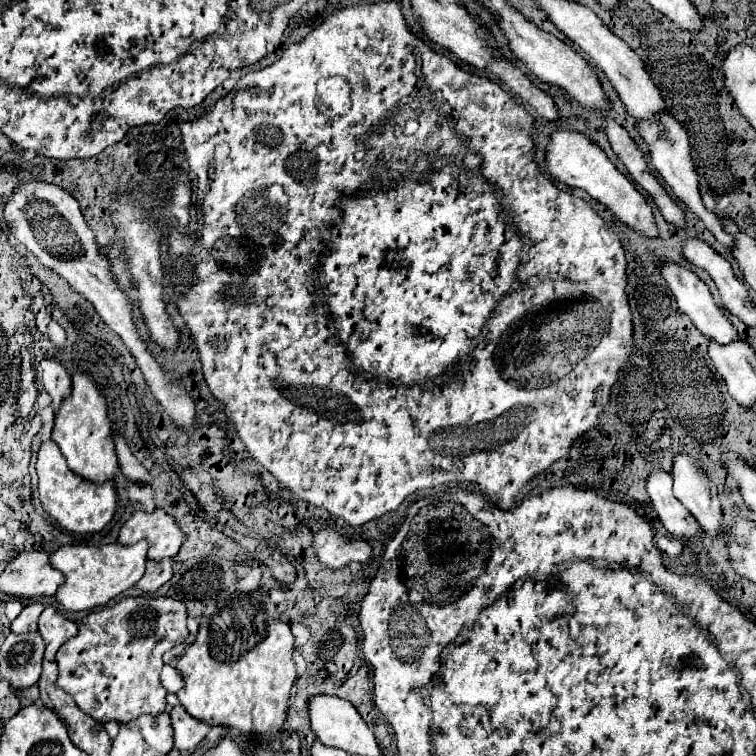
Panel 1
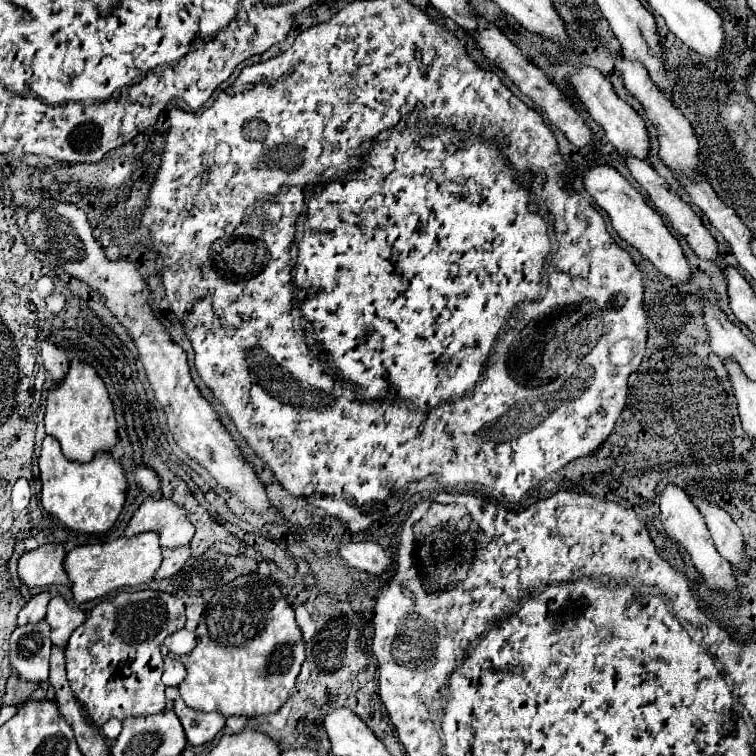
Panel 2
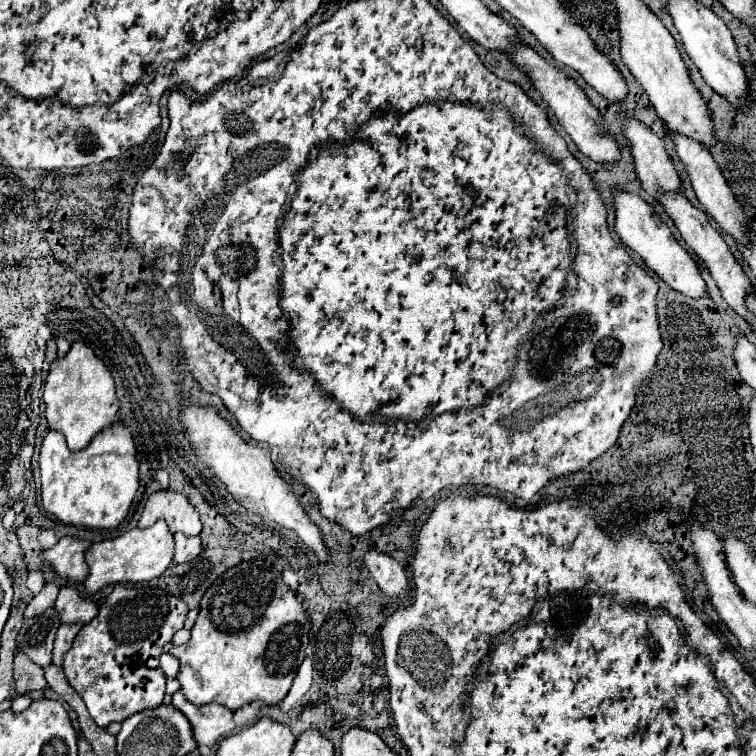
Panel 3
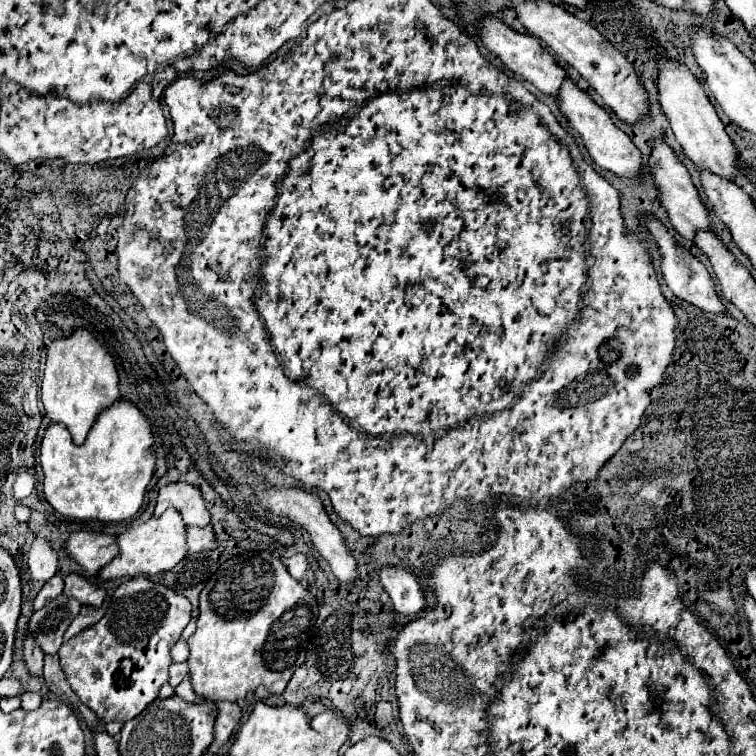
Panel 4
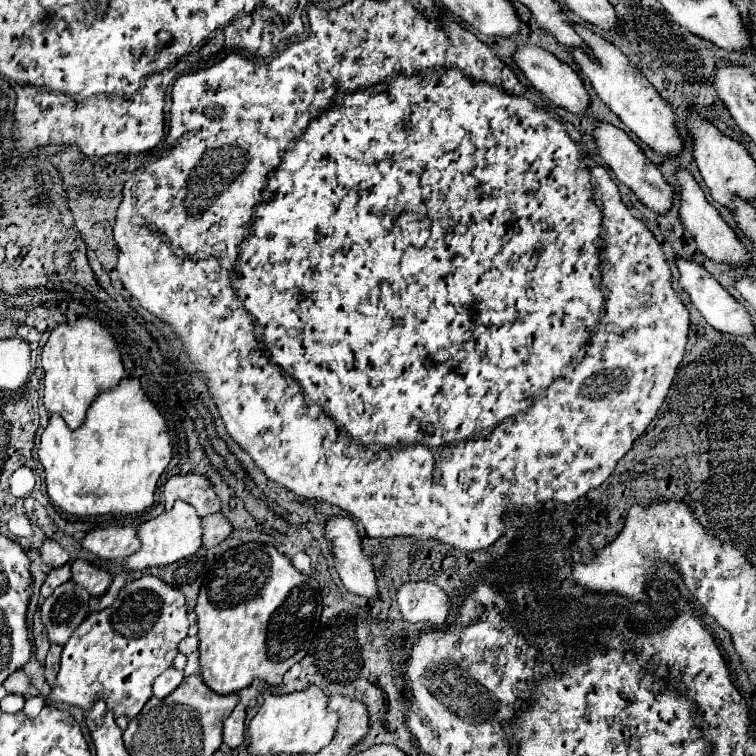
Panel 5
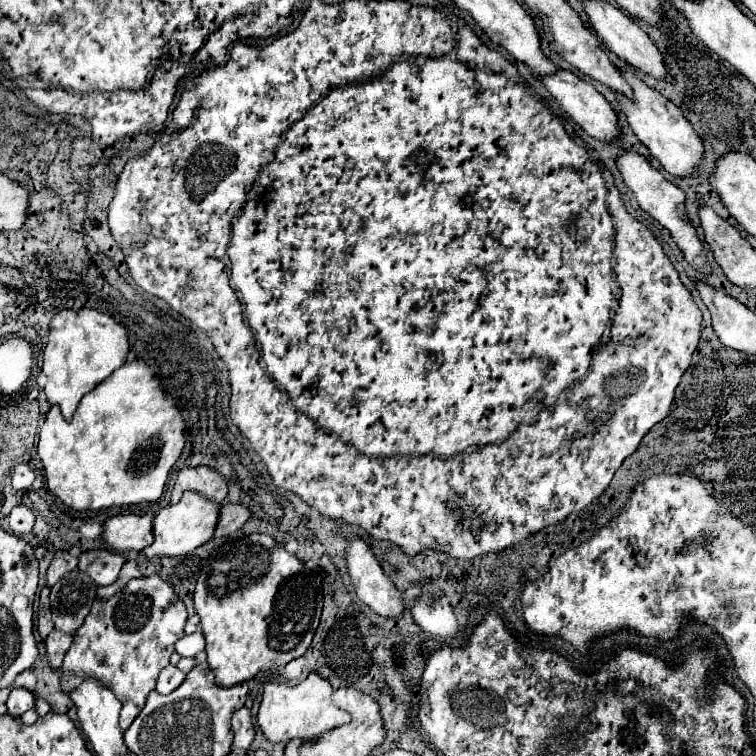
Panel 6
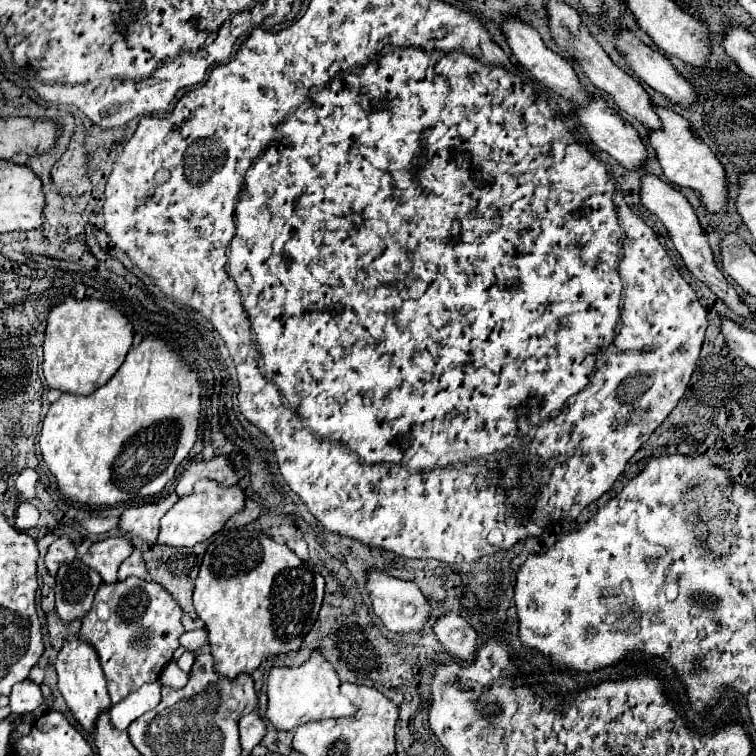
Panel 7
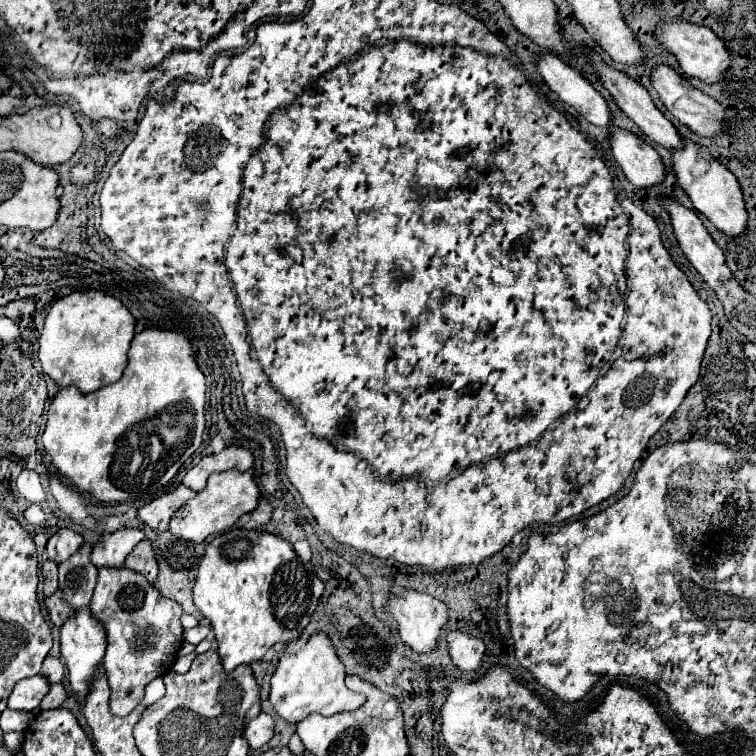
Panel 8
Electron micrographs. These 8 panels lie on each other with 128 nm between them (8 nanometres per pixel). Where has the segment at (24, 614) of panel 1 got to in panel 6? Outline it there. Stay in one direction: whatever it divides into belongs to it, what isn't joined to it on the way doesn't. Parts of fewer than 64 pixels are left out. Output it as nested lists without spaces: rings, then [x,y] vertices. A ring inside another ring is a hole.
[[[58,550],[58,552],[54,554],[54,560],[52,560],[52,564],[50,564],[50,568],[48,568],[48,574],[46,574],[46,586],[52,588],[62,576],[66,576],[68,572],[72,572],[76,566],[78,566],[78,558],[74,558],[74,556],[68,554],[68,552]]]

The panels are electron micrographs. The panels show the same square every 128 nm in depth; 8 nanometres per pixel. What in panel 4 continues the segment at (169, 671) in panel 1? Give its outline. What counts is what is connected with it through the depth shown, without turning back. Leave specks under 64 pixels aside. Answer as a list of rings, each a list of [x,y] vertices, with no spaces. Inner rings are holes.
[[[180,640],[172,648],[172,662],[186,662],[186,660],[188,660],[188,646],[184,640]]]

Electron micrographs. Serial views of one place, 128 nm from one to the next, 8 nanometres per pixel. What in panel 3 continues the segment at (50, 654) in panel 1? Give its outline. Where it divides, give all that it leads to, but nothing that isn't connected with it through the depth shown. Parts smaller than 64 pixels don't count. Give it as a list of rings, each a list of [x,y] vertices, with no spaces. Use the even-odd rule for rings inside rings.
[[[62,586],[54,604],[60,624],[82,624],[86,626],[98,612],[98,606],[92,600],[86,600],[78,594],[76,588]]]

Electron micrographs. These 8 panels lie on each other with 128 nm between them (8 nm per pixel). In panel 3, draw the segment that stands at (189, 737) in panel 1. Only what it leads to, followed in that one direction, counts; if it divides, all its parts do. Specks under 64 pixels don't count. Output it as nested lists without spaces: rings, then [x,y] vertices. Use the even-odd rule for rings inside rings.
[[[176,692],[172,696],[172,706],[184,712],[188,722],[192,724],[194,740],[198,744],[214,746],[220,738],[228,736],[236,724],[232,720],[232,710],[220,706],[220,704],[206,704],[206,706],[194,706],[188,700],[184,700],[182,692]]]

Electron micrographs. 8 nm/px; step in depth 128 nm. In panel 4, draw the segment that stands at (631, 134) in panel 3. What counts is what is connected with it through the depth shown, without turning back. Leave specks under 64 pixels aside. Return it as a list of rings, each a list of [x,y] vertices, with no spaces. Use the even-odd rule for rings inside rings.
[[[650,140],[650,148],[652,148],[652,152],[650,152],[648,164],[650,164],[650,172],[654,176],[654,184],[656,184],[658,192],[660,192],[660,202],[668,212],[668,220],[670,220],[670,224],[674,226],[674,230],[680,236],[684,236],[686,240],[692,240],[696,230],[708,230],[710,228],[708,210],[702,204],[702,200],[698,196],[698,190],[694,188],[694,184],[690,180],[688,170],[676,158],[672,148],[664,140]]]

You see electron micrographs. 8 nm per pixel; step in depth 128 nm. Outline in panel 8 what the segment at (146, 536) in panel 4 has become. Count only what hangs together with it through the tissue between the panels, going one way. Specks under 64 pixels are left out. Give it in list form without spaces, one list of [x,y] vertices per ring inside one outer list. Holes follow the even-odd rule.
[[[252,470],[248,472],[220,472],[208,478],[204,490],[200,490],[192,500],[184,502],[170,518],[170,534],[188,540],[188,542],[204,542],[212,534],[222,534],[230,530],[242,514],[252,512],[258,506],[258,486],[254,484]]]

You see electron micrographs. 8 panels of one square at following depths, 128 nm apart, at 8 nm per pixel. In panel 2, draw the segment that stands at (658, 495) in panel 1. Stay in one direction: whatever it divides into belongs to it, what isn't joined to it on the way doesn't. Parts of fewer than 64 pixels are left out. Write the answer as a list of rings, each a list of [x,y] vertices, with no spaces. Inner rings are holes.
[[[668,484],[664,488],[664,492],[660,494],[660,522],[666,530],[666,534],[676,540],[678,544],[684,546],[684,550],[690,554],[694,566],[702,572],[702,576],[706,578],[706,584],[708,588],[714,588],[714,590],[722,590],[730,596],[734,596],[736,592],[736,582],[734,582],[734,576],[732,576],[732,566],[716,552],[714,544],[712,544],[712,538],[708,536],[708,528],[704,524],[704,518],[700,516],[700,512],[696,512],[696,508],[692,508],[692,502],[688,500],[686,492],[680,488],[680,486],[674,486],[674,484]]]

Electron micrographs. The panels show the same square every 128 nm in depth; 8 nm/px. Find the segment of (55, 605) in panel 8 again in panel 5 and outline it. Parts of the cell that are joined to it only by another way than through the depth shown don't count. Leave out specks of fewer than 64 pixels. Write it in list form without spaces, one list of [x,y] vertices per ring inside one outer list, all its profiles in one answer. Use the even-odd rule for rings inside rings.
[[[50,646],[46,656],[46,682],[50,686],[54,686],[56,674],[60,670],[60,652],[62,652],[62,646]]]

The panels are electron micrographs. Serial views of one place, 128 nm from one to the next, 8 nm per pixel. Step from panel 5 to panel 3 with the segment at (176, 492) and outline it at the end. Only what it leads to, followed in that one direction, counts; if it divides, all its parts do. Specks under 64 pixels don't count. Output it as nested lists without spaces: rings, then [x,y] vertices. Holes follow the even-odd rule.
[[[154,492],[146,500],[138,528],[148,528],[158,520],[164,520],[172,534],[182,532],[186,536],[196,536],[202,530],[200,518],[188,498],[176,492]]]

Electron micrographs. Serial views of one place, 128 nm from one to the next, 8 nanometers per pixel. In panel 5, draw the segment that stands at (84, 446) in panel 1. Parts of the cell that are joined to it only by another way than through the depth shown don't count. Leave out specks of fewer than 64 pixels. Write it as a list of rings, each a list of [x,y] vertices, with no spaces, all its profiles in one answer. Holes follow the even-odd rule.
[[[78,318],[74,326],[60,324],[52,330],[50,340],[42,348],[44,368],[44,406],[50,414],[60,414],[68,428],[80,428],[86,412],[98,394],[112,390],[124,378],[120,352],[114,338],[90,318]]]

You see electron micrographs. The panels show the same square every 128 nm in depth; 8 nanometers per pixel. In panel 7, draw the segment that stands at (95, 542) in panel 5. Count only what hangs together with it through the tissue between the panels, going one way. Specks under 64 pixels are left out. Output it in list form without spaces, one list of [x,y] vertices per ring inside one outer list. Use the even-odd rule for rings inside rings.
[[[172,492],[168,498],[164,498],[162,502],[156,504],[144,504],[144,506],[136,506],[136,508],[128,508],[122,512],[118,528],[122,530],[122,534],[130,534],[130,536],[138,536],[142,540],[146,540],[148,544],[152,544],[158,536],[158,528],[160,528],[160,518],[166,514],[166,510],[178,500],[178,496]]]

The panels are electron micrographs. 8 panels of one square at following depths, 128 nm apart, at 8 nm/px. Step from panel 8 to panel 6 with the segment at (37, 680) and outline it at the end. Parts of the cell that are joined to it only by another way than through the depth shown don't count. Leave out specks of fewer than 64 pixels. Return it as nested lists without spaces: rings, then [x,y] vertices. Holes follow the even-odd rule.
[[[14,688],[8,696],[8,712],[12,716],[20,716],[22,712],[26,712],[28,708],[34,706],[34,694],[30,690],[24,690],[24,688]]]

